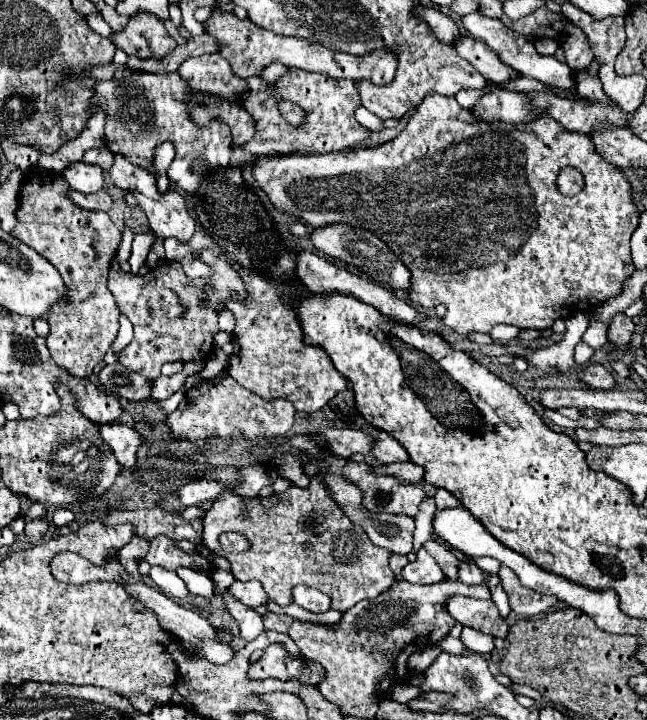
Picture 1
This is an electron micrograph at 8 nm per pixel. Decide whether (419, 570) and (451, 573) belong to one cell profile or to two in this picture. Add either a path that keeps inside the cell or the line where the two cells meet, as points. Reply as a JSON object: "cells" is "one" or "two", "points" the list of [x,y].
{"cells":"two","points":[[424,547],[437,559],[441,570],[445,573],[445,579]]}

